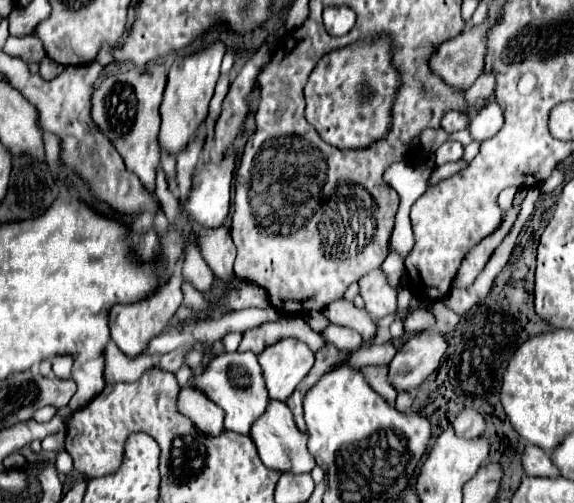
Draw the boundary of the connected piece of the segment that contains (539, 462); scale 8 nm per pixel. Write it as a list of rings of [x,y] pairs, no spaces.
[[[527,445],[523,453],[523,469],[531,477],[557,477],[557,467],[553,465],[547,451],[535,445]]]

